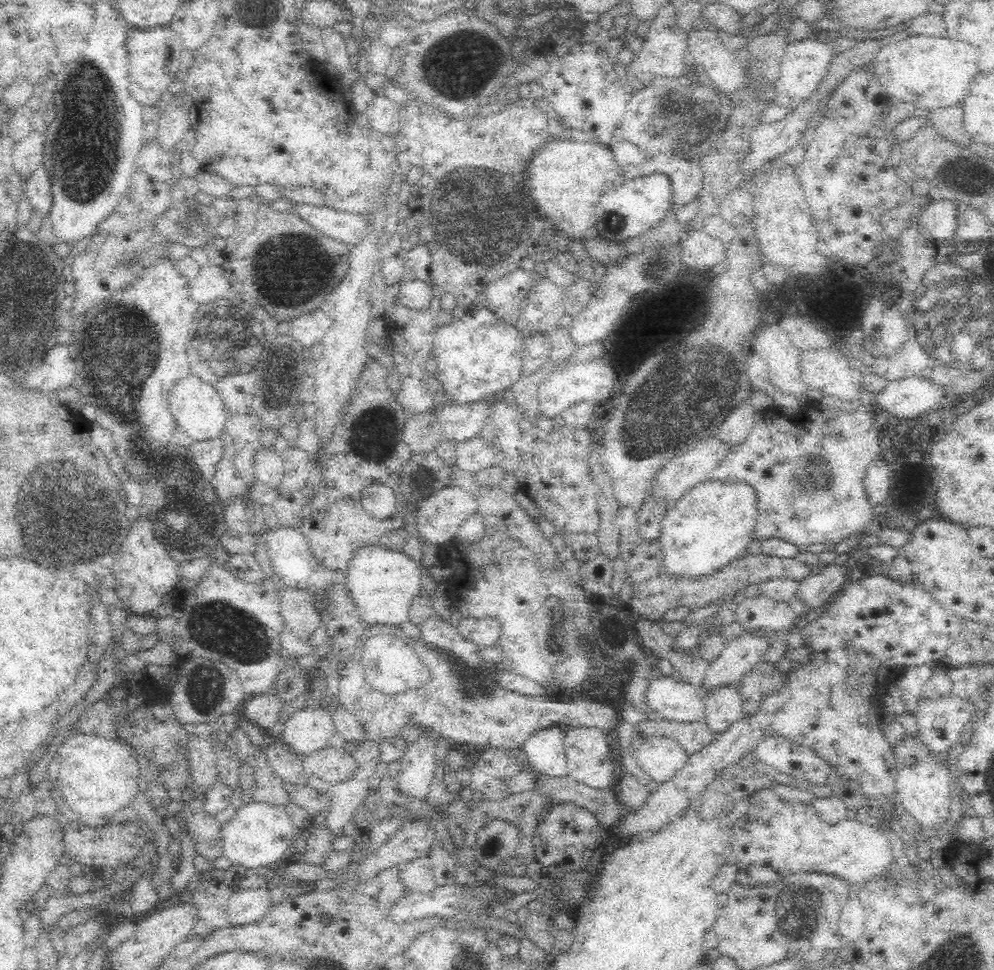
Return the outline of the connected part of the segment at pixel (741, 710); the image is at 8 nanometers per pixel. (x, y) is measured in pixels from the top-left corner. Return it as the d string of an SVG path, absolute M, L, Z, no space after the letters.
M726 685L714 689L706 696L704 704L704 722L716 736L724 733L731 724L745 718L748 711L738 692L737 685Z

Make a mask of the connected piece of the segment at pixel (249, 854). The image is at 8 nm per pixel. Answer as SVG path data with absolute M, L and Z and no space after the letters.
M247 801L234 806L221 820L223 855L236 866L259 868L293 857L295 829L285 805Z

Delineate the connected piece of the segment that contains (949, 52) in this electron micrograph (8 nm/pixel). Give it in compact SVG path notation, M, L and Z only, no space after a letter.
M912 36L896 44L884 42L874 60L874 72L886 94L902 102L922 102L924 108L944 108L964 100L968 82L978 72L978 50L950 38Z

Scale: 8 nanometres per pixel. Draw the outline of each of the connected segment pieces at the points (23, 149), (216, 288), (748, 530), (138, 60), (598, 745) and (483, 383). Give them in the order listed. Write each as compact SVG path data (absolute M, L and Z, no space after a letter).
M30 132L26 138L16 142L13 153L13 167L22 174L22 178L30 178L38 164L43 164L44 136L40 132Z
M208 264L201 267L200 274L188 284L192 300L198 304L206 304L216 298L222 298L224 292L228 292L229 282L220 267Z
M702 481L696 488L688 490L662 520L662 534L657 538L661 544L658 559L663 578L702 579L714 575L728 563L746 554L755 541L752 530L757 523L756 491L745 482Z
M160 25L152 29L142 31L140 29L127 29L128 42L128 62L130 62L130 84L129 91L132 92L134 100L144 106L154 106L162 101L161 94L170 87L176 72L180 68L180 54L182 54L183 44L180 36L173 32L171 28Z
M574 727L566 730L565 752L567 754L568 776L572 777L577 783L588 785L593 789L611 788L608 782L612 778L614 767L611 765L608 756L608 737L605 732L595 727Z
M477 306L469 313L458 311L458 318L449 319L446 325L436 330L433 340L432 357L437 362L433 383L439 389L440 397L456 403L478 402L494 392L504 393L520 378L520 360L522 360L522 334L515 325L496 317L496 314L485 306Z

